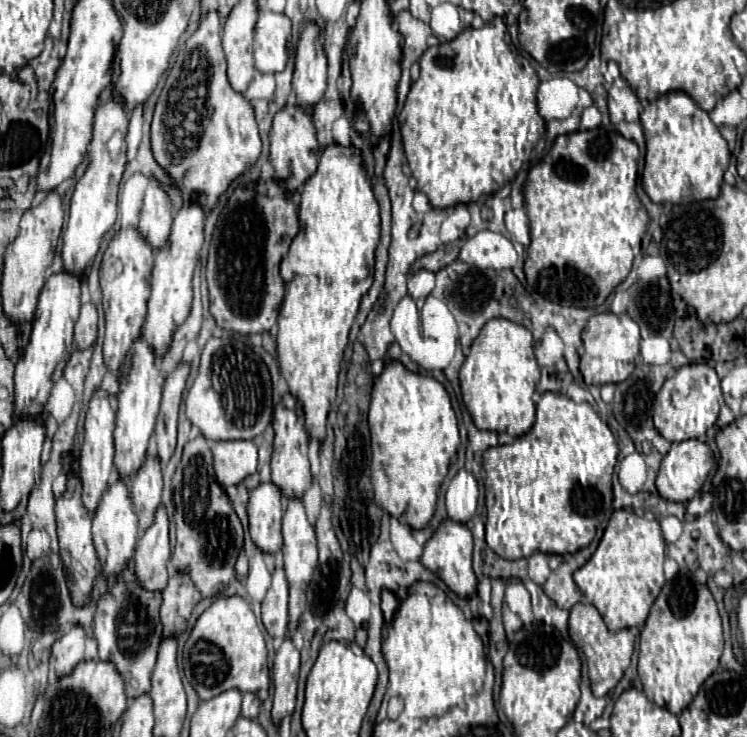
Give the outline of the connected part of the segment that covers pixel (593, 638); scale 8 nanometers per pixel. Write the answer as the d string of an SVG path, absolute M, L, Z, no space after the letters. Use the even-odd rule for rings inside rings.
M577 602L571 610L569 610L569 636L575 642L575 646L583 653L583 657L587 658L587 668L589 668L589 679L592 693L595 696L607 696L617 682L621 680L623 672L627 670L631 656L633 656L633 634L629 630L619 630L619 632L611 632L601 614L597 612L597 608L589 602Z

